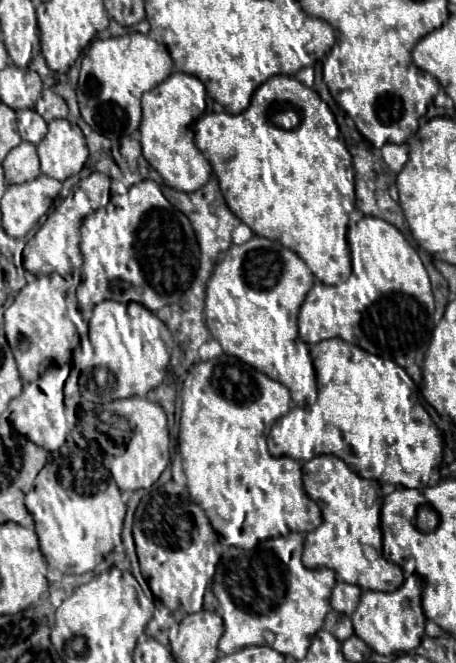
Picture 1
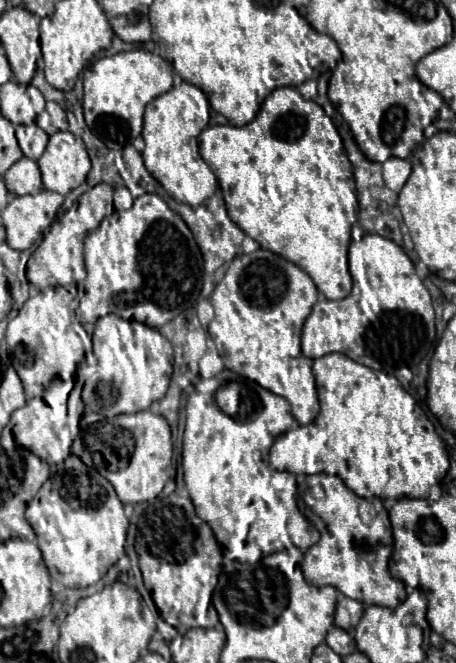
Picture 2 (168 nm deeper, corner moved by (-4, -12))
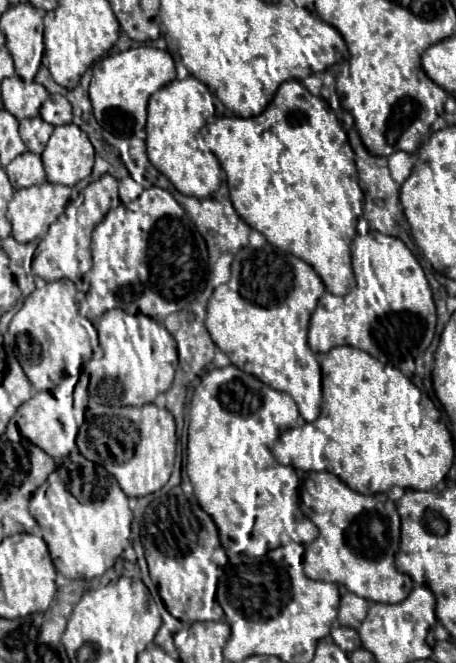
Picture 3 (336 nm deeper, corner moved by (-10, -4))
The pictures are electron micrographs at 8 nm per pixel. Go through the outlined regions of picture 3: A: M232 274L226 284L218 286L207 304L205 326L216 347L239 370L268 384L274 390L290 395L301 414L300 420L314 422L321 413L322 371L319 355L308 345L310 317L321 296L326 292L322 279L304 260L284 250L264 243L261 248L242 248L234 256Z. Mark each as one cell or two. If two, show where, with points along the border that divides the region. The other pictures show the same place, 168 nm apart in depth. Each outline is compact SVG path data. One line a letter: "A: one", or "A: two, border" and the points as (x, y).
A: one

